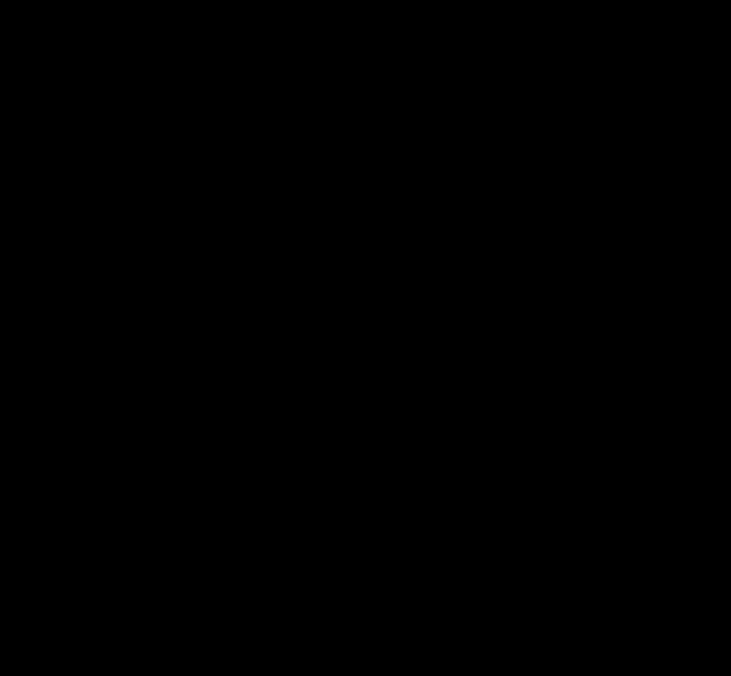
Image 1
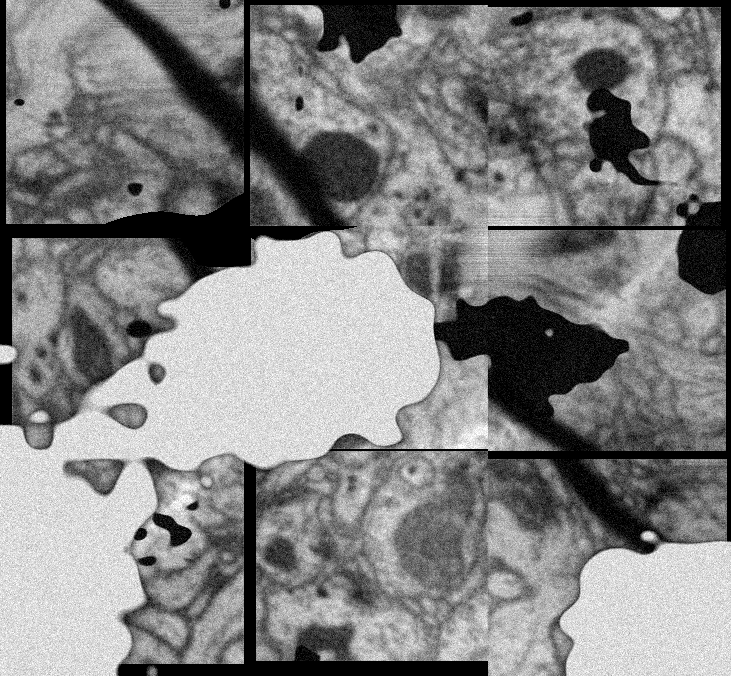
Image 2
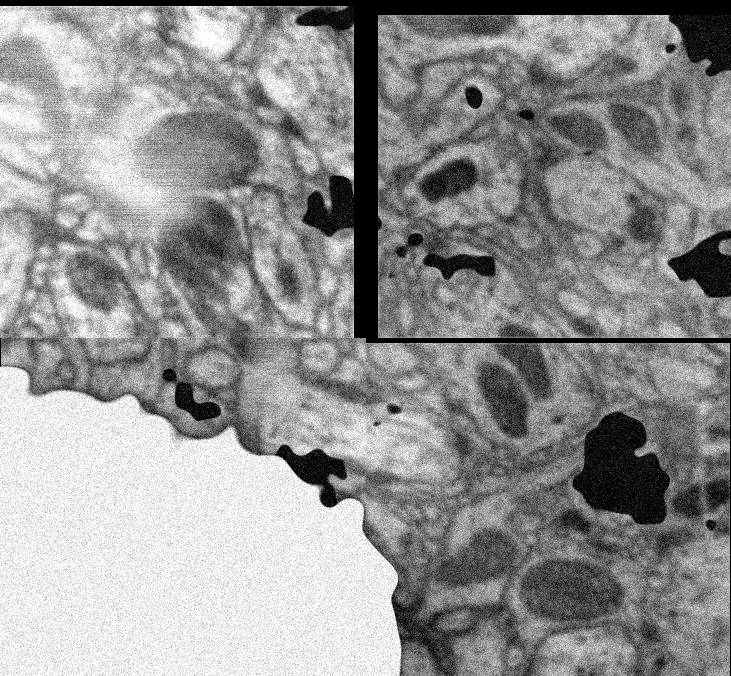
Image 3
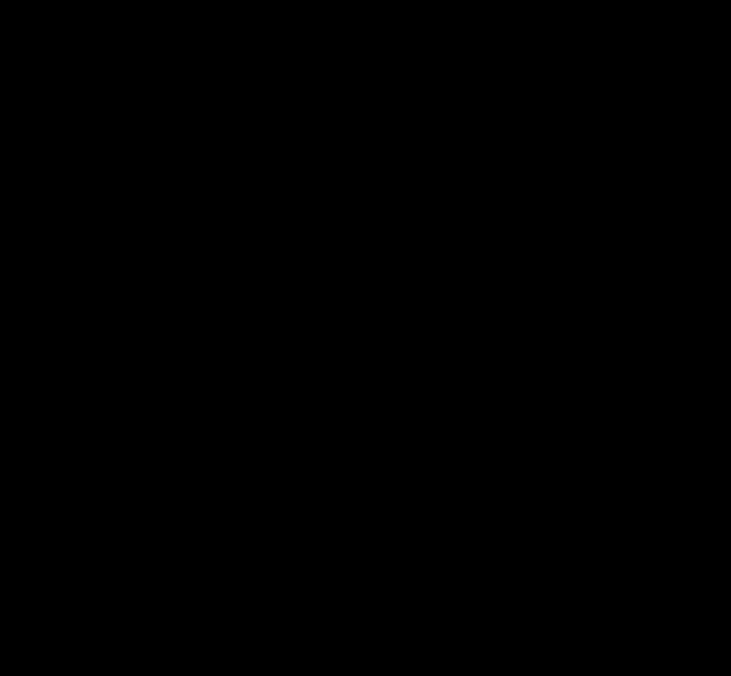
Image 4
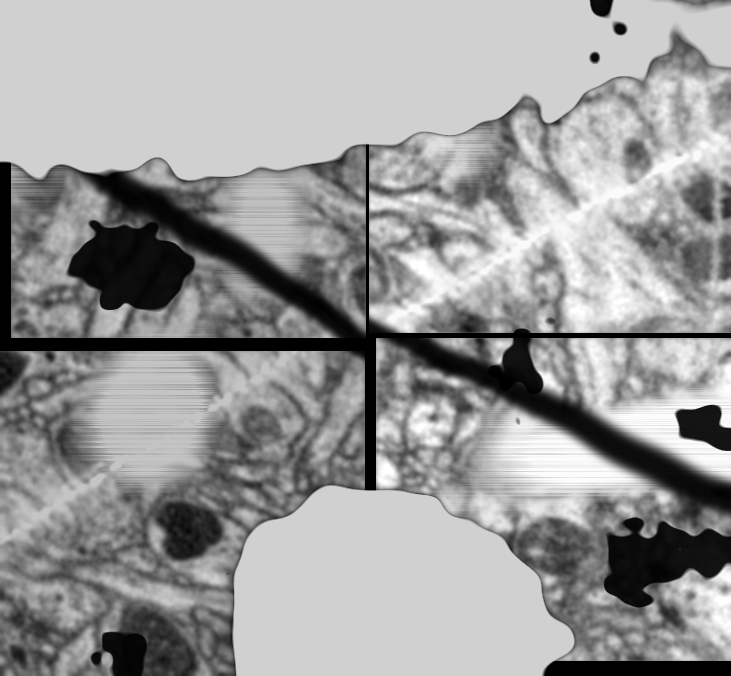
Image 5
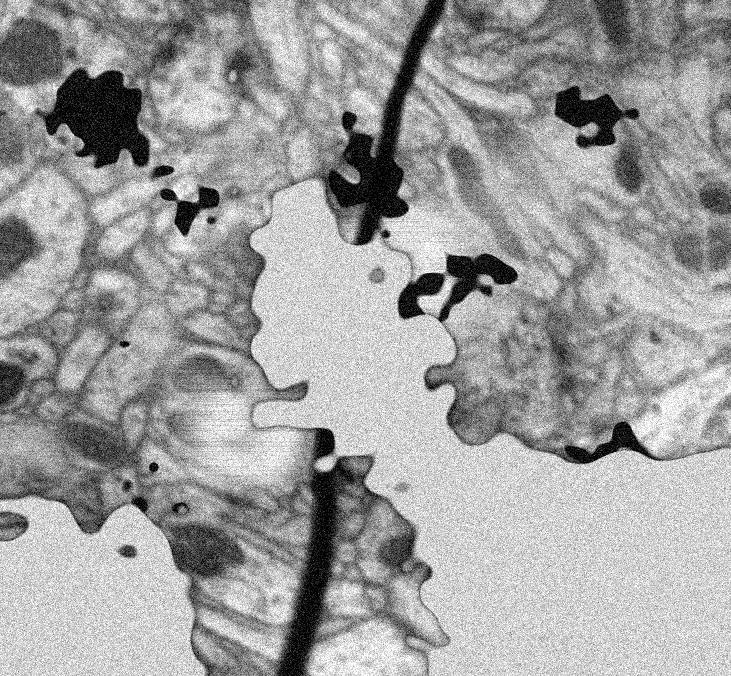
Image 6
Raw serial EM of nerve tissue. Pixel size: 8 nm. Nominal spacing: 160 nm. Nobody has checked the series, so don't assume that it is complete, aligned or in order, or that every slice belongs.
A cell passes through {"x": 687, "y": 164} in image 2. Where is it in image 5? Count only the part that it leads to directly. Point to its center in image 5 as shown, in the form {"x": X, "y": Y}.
{"x": 260, "y": 431}

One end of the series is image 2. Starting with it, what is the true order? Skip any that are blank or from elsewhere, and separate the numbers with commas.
2, 3, 6, 5

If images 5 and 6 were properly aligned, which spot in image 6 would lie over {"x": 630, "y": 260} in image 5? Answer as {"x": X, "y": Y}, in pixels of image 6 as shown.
{"x": 622, "y": 247}

